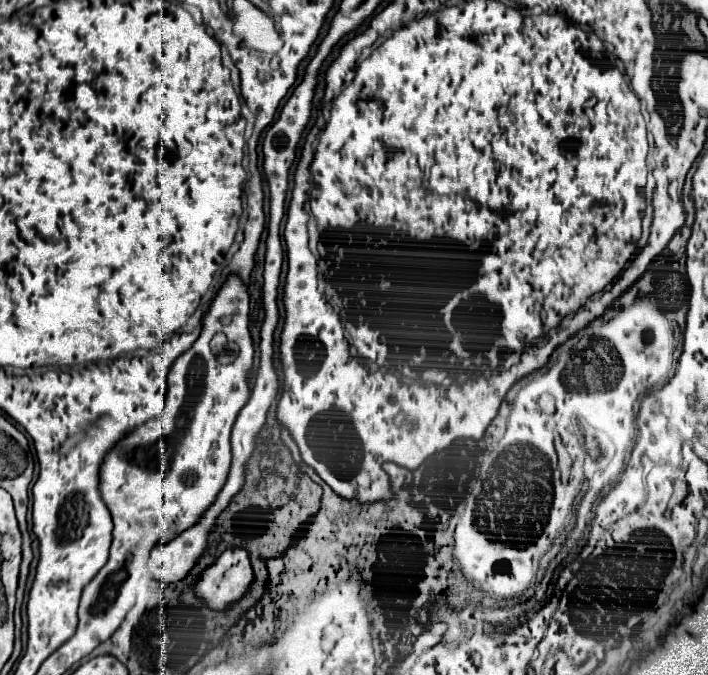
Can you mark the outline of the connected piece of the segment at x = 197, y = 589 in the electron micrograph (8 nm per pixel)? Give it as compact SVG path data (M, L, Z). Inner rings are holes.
M243 549L223 551L193 585L193 593L213 611L225 611L249 591L253 583L253 567L249 553Z

